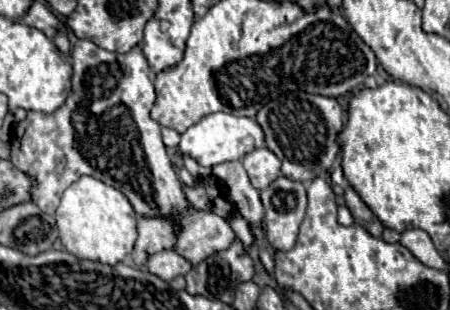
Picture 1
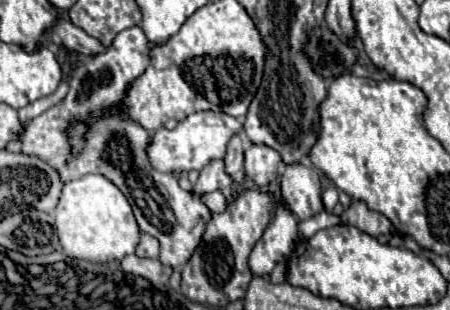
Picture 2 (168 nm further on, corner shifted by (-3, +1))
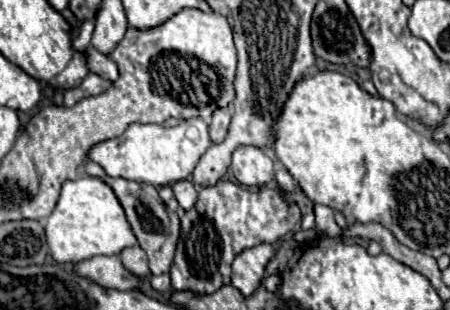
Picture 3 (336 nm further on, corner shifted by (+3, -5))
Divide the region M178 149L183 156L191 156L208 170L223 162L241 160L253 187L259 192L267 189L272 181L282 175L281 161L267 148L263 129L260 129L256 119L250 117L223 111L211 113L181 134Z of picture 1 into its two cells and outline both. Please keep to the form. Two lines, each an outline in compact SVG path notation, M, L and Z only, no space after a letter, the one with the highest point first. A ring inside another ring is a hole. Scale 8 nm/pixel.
M221 111L203 117L199 123L182 133L178 149L183 156L191 156L201 166L211 170L217 164L241 160L247 153L265 146L263 129L260 129L256 119Z
M267 146L254 149L241 159L247 176L255 189L262 191L275 181L281 172L281 161Z

